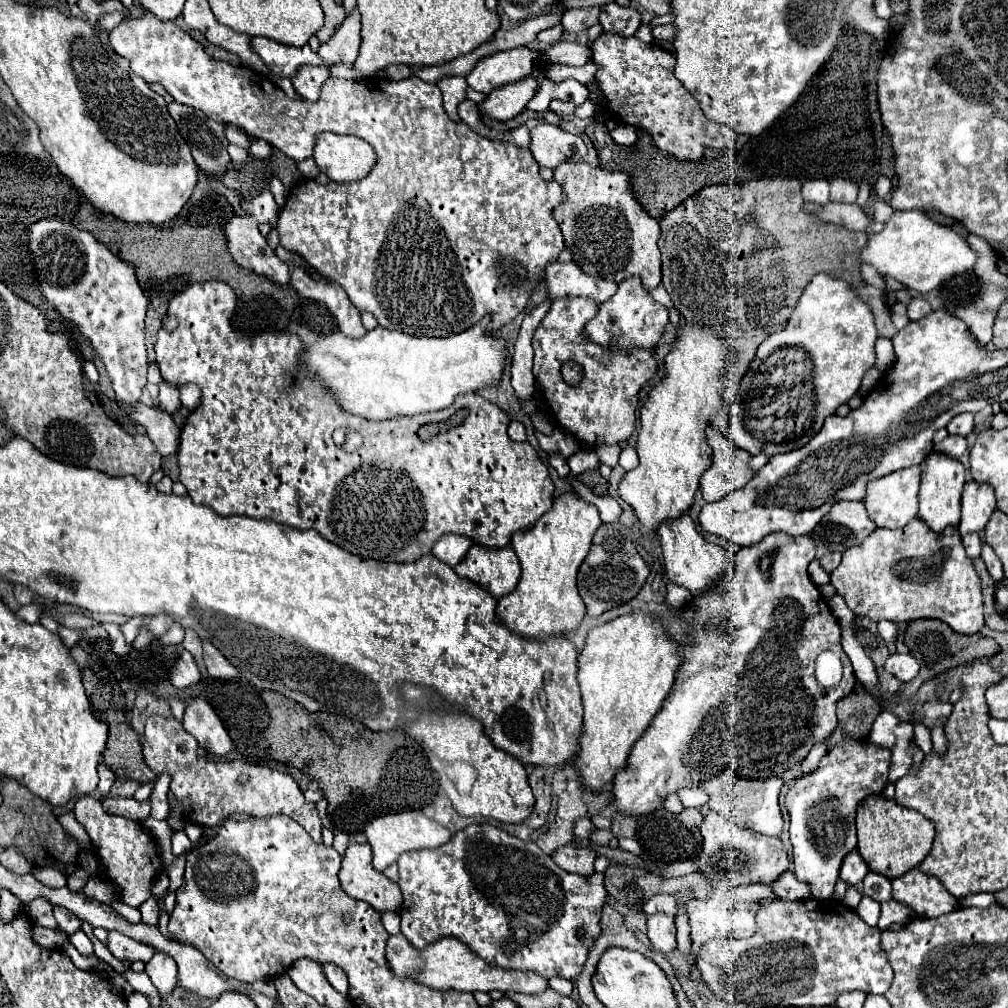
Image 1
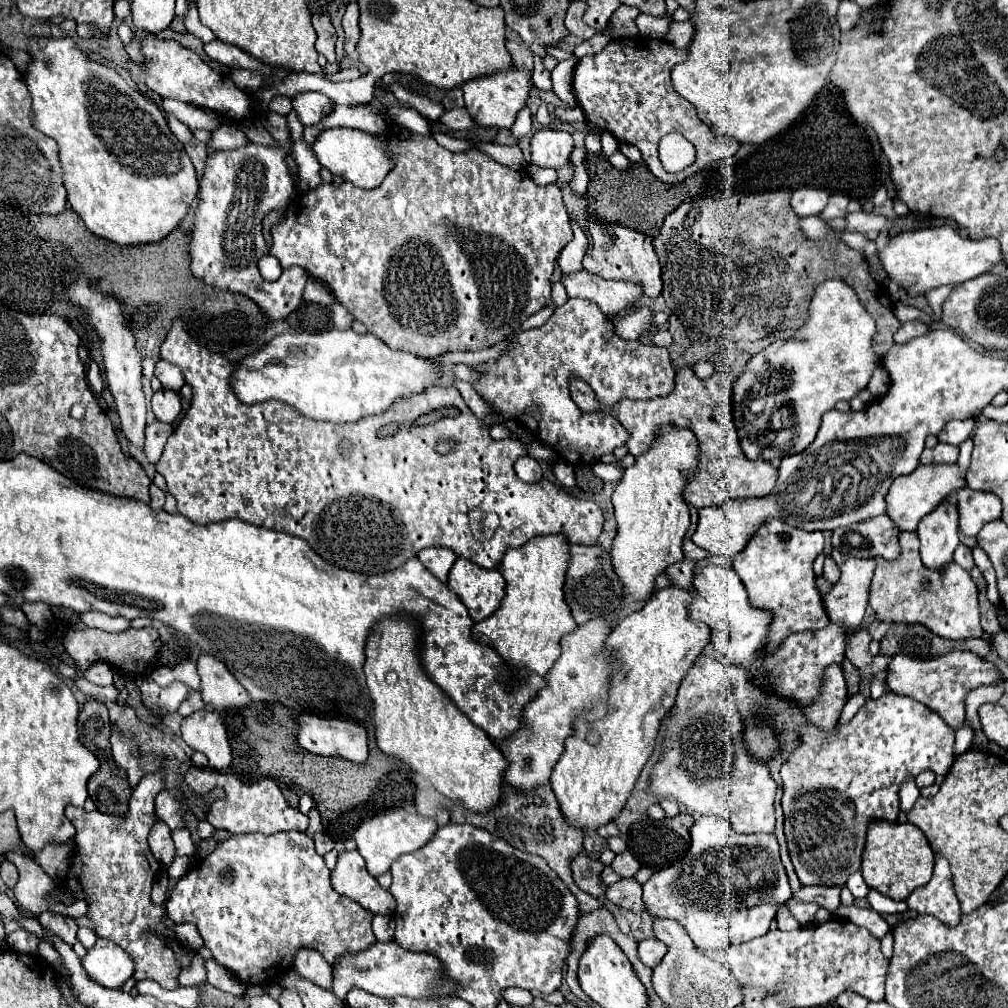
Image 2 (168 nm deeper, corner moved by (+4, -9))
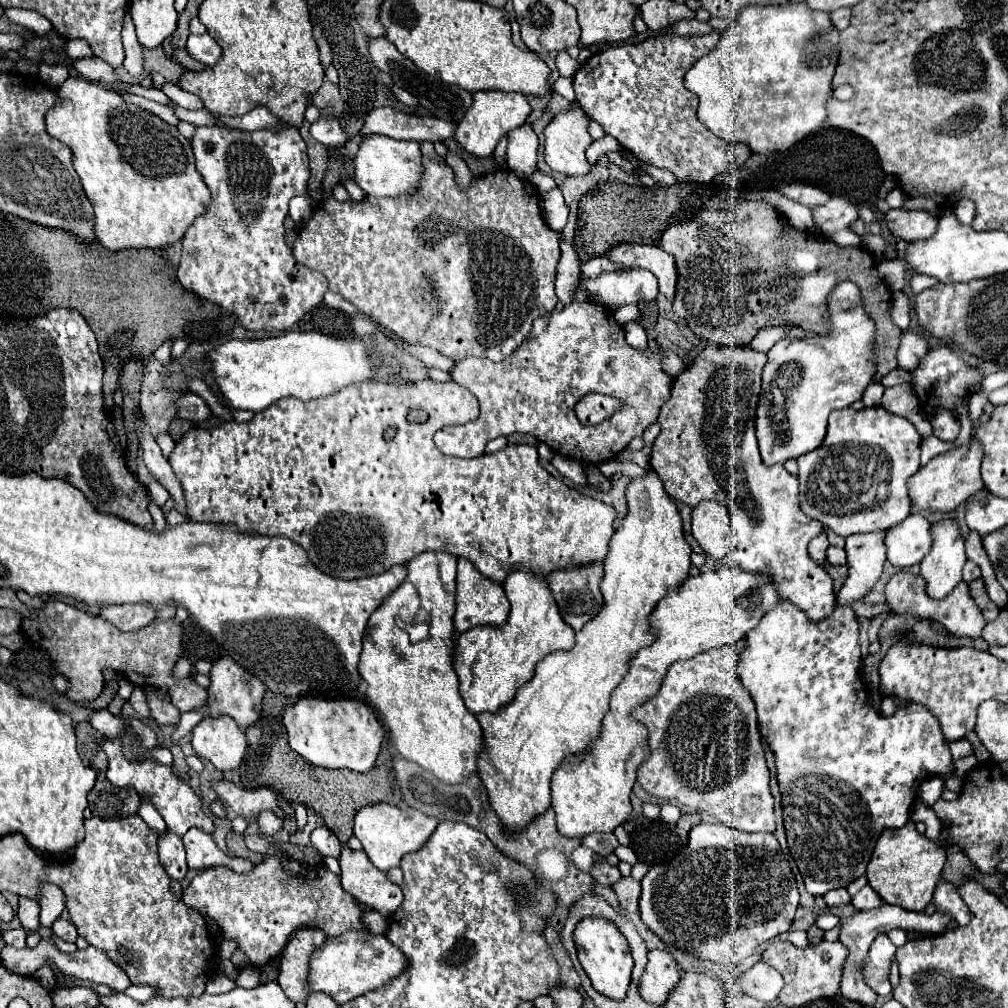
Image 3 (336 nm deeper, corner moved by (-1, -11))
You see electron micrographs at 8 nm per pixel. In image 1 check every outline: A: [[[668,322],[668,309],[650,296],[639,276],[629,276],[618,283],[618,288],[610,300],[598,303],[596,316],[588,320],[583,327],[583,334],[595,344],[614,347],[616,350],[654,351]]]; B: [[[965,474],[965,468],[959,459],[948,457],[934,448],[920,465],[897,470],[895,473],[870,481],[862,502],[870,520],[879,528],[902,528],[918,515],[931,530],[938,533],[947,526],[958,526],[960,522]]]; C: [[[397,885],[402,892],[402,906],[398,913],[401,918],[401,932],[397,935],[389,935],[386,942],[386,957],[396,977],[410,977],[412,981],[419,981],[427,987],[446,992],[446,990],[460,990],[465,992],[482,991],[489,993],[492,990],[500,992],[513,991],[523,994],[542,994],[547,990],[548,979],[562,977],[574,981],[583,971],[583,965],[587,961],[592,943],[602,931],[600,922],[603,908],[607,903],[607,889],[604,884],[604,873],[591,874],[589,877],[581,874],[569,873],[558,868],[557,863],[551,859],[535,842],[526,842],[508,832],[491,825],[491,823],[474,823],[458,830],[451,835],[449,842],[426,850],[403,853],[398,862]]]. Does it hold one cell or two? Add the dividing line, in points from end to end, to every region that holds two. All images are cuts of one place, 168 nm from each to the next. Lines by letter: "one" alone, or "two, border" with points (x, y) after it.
A: one
B: two, border (920, 465), (919, 489), (917, 492), (918, 514)
C: two, border (400, 932), (417, 949), (444, 936), (456, 937), (489, 964), (531, 970), (547, 979)

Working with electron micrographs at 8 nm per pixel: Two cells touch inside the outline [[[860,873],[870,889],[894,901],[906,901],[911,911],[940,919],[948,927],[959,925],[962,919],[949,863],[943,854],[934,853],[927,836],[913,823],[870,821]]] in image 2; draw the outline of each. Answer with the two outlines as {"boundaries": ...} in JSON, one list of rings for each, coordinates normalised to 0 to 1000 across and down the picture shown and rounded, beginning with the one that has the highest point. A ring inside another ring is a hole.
{"boundaries":[[[[867,813],[861,816],[853,866],[863,882],[887,894],[899,894],[906,883],[925,872],[927,847],[920,829],[906,816]]],[[[927,847],[925,872],[904,885],[899,892],[902,903],[933,912],[937,918],[947,920],[954,912],[952,894],[946,883],[944,864],[936,847]]]]}

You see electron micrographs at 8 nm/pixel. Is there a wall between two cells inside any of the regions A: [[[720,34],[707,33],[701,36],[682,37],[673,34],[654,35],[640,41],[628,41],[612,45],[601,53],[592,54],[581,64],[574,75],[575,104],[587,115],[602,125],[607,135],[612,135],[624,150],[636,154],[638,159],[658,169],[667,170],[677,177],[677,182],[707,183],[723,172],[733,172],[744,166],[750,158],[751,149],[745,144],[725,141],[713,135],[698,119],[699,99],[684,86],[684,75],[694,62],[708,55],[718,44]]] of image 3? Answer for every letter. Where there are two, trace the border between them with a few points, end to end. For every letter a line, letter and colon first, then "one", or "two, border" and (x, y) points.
A: one

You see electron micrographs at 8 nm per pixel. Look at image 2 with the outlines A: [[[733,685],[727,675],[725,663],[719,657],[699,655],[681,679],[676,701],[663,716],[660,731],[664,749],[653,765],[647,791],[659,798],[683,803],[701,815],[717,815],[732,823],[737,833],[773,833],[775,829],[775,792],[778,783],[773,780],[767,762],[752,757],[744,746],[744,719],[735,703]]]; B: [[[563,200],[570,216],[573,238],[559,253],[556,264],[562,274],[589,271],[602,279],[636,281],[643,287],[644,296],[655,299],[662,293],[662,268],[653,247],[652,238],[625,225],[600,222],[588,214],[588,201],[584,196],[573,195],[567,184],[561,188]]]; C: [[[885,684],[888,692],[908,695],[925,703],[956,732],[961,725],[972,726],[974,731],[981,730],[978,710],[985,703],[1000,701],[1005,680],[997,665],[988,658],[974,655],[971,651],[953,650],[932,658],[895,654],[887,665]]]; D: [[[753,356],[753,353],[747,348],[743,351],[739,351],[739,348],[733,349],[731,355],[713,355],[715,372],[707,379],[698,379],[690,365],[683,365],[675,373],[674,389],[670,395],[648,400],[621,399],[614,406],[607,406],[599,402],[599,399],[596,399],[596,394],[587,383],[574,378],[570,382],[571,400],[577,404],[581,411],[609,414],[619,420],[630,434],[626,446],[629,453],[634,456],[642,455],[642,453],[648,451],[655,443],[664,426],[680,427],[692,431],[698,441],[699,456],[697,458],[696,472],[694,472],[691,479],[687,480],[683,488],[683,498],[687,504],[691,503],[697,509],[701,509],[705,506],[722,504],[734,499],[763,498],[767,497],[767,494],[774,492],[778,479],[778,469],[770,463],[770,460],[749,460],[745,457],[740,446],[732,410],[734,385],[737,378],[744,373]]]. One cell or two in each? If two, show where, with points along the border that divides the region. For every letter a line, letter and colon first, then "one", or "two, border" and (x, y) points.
A: one
B: two, border (570, 216), (572, 215), (578, 222), (587, 239), (587, 248), (581, 259), (583, 269)
C: two, border (1004, 683), (979, 686), (965, 696), (965, 717), (970, 725)
D: one

